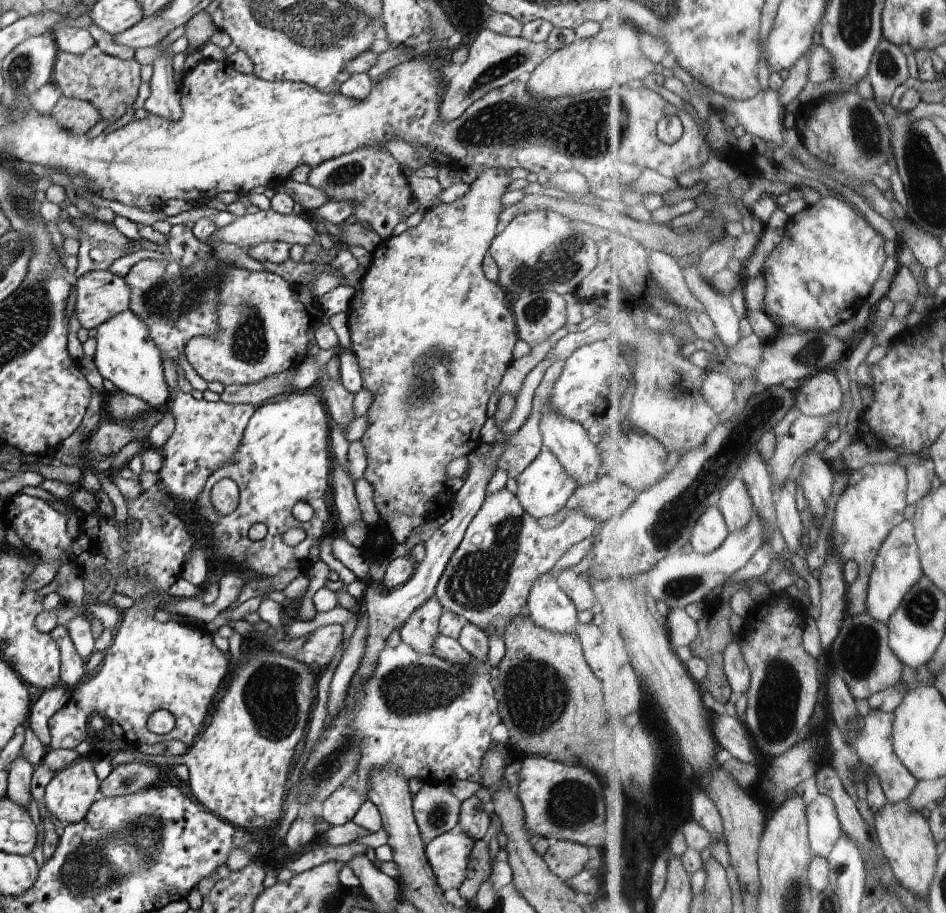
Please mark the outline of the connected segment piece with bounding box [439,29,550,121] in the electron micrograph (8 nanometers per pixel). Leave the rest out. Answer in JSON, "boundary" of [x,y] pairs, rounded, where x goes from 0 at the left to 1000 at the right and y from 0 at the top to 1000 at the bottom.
{"boundary":[[[510,33],[496,53],[494,66],[486,78],[479,83],[464,122],[470,133],[483,130],[502,110],[516,103],[518,99],[532,95],[545,87],[558,87],[568,72],[581,61],[578,46],[566,47],[554,41],[542,41],[523,36],[521,33]]]}

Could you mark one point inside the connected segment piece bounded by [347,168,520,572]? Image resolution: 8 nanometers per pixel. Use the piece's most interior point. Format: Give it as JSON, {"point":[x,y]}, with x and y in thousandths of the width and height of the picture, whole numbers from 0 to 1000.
{"point":[457,368]}

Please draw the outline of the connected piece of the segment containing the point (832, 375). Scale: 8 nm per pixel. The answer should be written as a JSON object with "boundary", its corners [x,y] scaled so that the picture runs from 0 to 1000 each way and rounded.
{"boundary":[[[882,404],[869,406],[841,423],[842,444],[850,453],[868,457],[886,452],[894,432]]]}

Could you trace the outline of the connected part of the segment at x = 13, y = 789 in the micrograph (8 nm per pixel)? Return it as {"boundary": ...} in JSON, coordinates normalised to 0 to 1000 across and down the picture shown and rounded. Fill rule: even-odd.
{"boundary":[[[22,824],[8,842],[7,872],[16,880],[30,884],[33,873],[33,852],[36,839],[22,830]]]}

